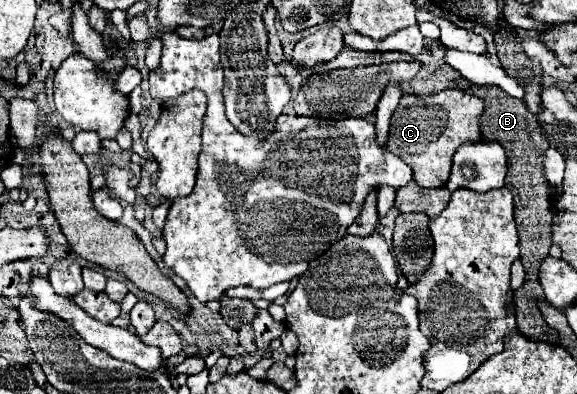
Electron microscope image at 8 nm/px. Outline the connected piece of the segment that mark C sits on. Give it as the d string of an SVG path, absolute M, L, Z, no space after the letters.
M458 88L442 90L430 96L404 94L392 114L386 148L392 154L400 156L400 160L404 160L412 168L414 182L418 186L440 188L448 180L452 154L456 152L456 148L468 140L480 138L482 108L484 104L480 98Z

